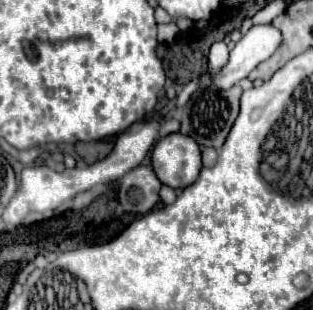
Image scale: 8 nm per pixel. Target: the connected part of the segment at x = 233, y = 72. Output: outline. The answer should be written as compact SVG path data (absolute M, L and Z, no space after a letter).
M273 24L267 26L251 26L247 34L235 44L229 56L229 64L221 70L221 74L215 78L215 84L221 90L231 88L239 80L247 78L249 72L263 60L267 60L279 46L281 32L273 28Z

